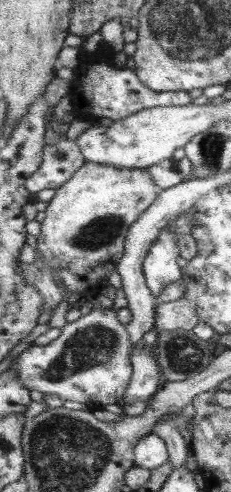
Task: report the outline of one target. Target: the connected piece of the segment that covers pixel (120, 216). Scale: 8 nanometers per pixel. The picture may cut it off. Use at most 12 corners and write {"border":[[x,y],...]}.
{"border":[[88,161],[57,190],[21,272],[60,308],[118,273],[161,190]]}

